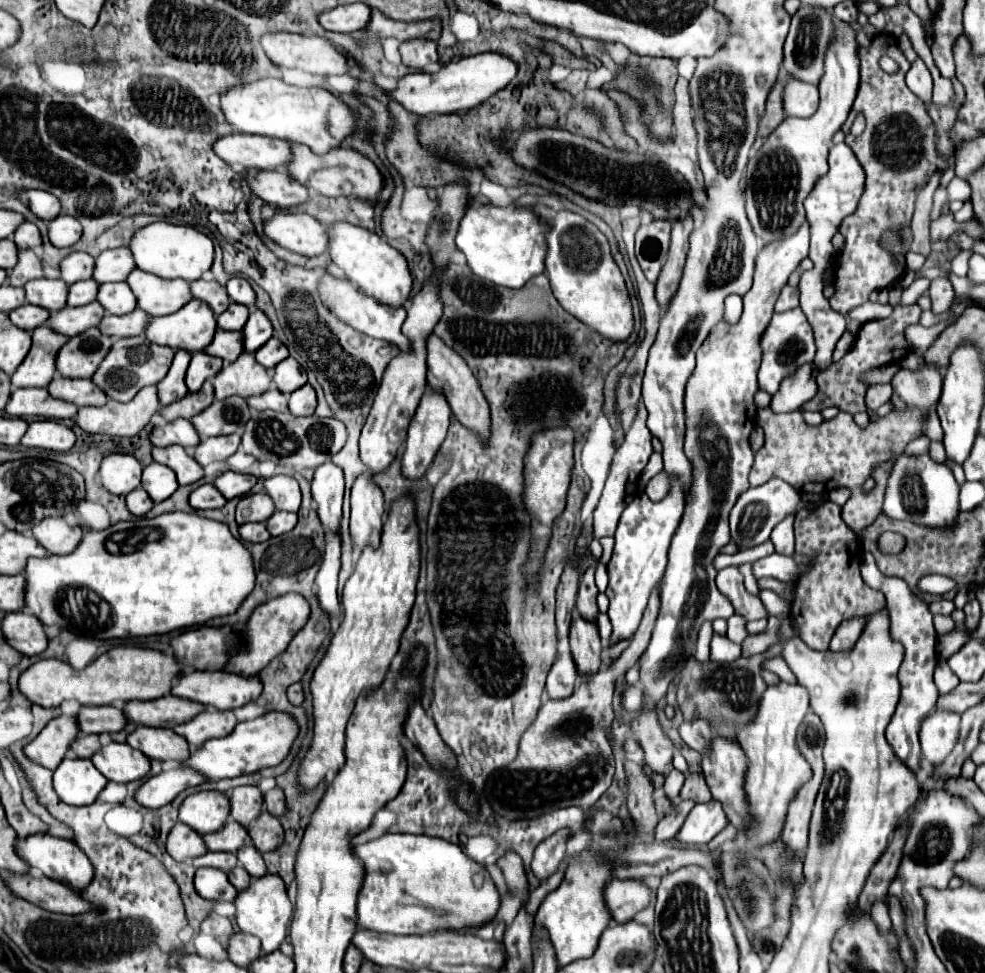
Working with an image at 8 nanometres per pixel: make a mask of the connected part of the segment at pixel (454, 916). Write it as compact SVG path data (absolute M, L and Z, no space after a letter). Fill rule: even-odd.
M385 834L355 848L355 854L365 866L365 880L359 892L357 916L359 924L385 934L431 934L437 930L477 928L495 922L499 912L499 890L487 868L463 854L457 844L431 836Z

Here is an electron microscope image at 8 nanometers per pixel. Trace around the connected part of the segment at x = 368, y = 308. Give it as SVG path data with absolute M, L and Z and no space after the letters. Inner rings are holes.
M331 274L323 276L323 280L319 282L319 294L321 294L321 300L327 304L327 308L331 312L335 312L337 318L341 318L349 326L353 326L355 330L359 330L367 336L381 338L381 340L387 340L391 344L397 344L401 350L409 350L409 340L401 332L401 324L405 322L405 310L403 308L395 310L395 308L389 308L385 304L379 304L375 298L365 296L353 282L339 280Z

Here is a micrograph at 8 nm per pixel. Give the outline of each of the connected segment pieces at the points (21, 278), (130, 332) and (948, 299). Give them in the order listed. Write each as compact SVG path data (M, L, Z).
M21 250L19 252L19 262L13 270L9 270L9 284L11 286L25 286L29 280L43 278L43 266L39 256L33 250Z
M135 308L131 314L123 314L123 316L105 314L105 318L99 324L99 330L107 332L113 338L139 336L143 334L143 328L147 328L147 320L151 320L151 316L141 308Z
M937 278L931 282L929 286L929 296L931 296L931 312L935 316L939 314L945 314L951 304L953 304L953 298L955 298L955 292L953 292L953 284L949 280L943 280L943 278Z

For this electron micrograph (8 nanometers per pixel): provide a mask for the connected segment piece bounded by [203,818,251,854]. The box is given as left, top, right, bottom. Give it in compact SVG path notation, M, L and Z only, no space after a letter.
M231 818L227 820L227 824L221 830L217 830L213 834L207 834L203 838L205 838L207 848L211 852L233 852L233 854L239 848L243 848L243 844L251 842L247 830L241 824L237 824L235 820L231 820Z

